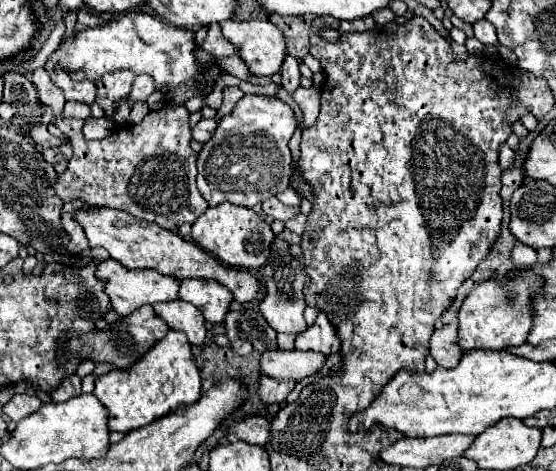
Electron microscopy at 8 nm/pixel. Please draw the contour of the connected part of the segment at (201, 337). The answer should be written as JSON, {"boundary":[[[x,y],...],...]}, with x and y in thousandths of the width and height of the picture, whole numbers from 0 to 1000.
{"boundary":[[[322,637],[322,641],[308,641],[308,645],[297,641],[297,645],[275,650],[275,654],[304,688],[304,696],[333,705],[347,735],[369,730],[369,722],[372,722],[369,675],[354,650]]]}

